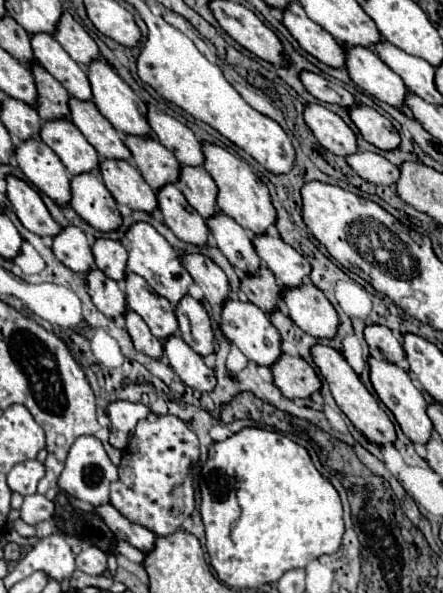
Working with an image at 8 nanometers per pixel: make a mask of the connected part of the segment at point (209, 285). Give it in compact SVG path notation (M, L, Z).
M185 254L181 256L185 268L193 276L193 280L203 288L207 302L211 306L223 306L229 300L229 282L225 272L203 254Z

